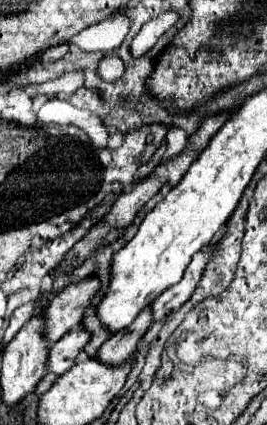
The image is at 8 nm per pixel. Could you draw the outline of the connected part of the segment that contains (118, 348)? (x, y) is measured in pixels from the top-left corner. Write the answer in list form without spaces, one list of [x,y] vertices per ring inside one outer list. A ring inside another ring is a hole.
[[[146,307],[146,311],[142,311],[142,315],[138,315],[138,319],[134,319],[134,323],[130,323],[130,327],[126,327],[126,331],[120,331],[118,335],[112,335],[100,347],[96,357],[102,359],[108,365],[124,363],[130,355],[134,355],[140,339],[150,329],[150,325],[152,325],[152,315],[150,315],[150,307]]]

